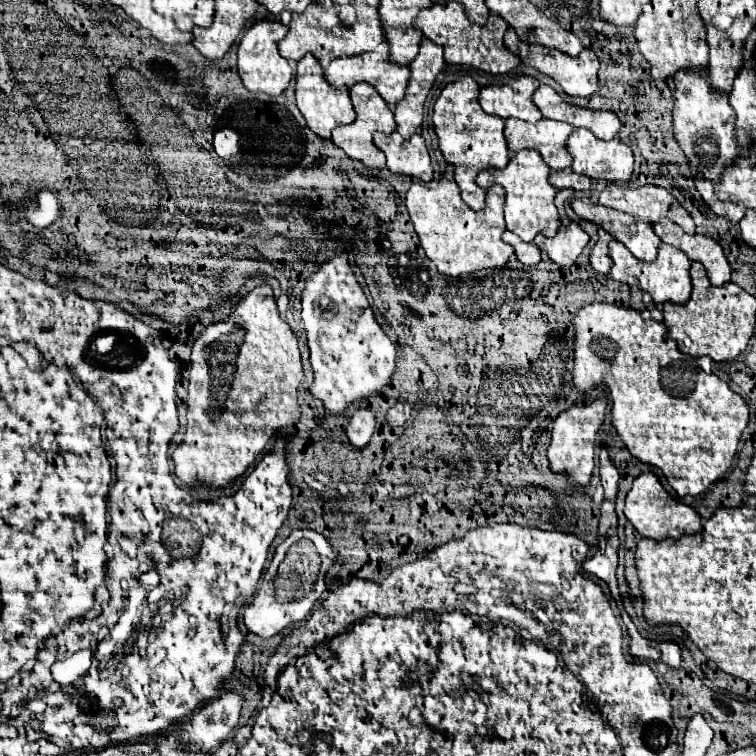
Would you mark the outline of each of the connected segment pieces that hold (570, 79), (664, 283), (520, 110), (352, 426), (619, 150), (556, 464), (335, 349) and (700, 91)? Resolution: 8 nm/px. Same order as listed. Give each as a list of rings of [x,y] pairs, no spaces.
[[[514,28],[506,30],[504,44],[514,50],[514,40],[524,64],[538,62],[538,70],[554,78],[562,90],[570,96],[590,96],[598,88],[598,58],[592,50],[584,50],[580,56],[570,56],[564,52],[546,52],[530,60],[530,44],[518,40]]]
[[[618,240],[610,242],[610,258],[614,260],[614,266],[610,270],[612,280],[624,282],[624,284],[636,284],[640,290],[648,292],[654,300],[654,304],[674,302],[674,304],[686,304],[692,296],[692,278],[690,278],[690,260],[686,254],[670,244],[660,244],[658,258],[654,262],[642,262],[626,246],[622,246]]]
[[[520,76],[512,84],[504,86],[484,86],[480,90],[480,106],[488,114],[496,114],[500,118],[520,118],[526,122],[538,122],[542,112],[532,102],[532,94],[538,88],[538,80],[534,76]]]
[[[358,410],[358,412],[354,412],[354,416],[350,418],[350,424],[346,426],[350,442],[356,448],[366,446],[370,442],[372,434],[374,434],[374,426],[376,426],[376,420],[374,420],[374,414],[370,410]]]
[[[576,128],[568,140],[568,152],[572,154],[572,170],[586,174],[592,180],[610,180],[610,182],[628,182],[634,168],[634,152],[622,140],[600,140],[586,128]]]
[[[600,396],[586,404],[574,404],[568,410],[564,410],[556,420],[552,428],[552,444],[548,448],[548,460],[550,468],[554,472],[566,472],[570,474],[572,484],[588,486],[592,470],[594,470],[594,446],[596,446],[596,434],[604,422],[606,412],[606,398]]]
[[[346,252],[322,262],[318,270],[306,278],[306,288],[302,292],[302,320],[310,342],[310,362],[314,370],[310,392],[324,402],[326,412],[346,414],[348,406],[380,394],[390,384],[396,372],[396,344],[378,324]]]
[[[684,68],[674,76],[674,136],[690,160],[692,176],[702,172],[708,180],[718,180],[722,168],[738,156],[734,142],[734,110],[728,104],[728,94],[710,86],[708,68]]]

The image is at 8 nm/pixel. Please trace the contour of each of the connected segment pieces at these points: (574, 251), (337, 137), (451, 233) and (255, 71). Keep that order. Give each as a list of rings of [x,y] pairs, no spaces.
[[[564,188],[556,196],[556,208],[562,218],[562,228],[558,230],[558,234],[554,238],[546,238],[542,234],[538,234],[534,238],[534,244],[540,250],[544,250],[548,254],[548,258],[562,268],[572,266],[590,240],[590,236],[582,230],[582,226],[576,220],[568,218],[568,214],[564,210],[564,204],[566,204],[566,200],[570,200],[572,194],[574,194],[574,190]]]
[[[354,84],[354,88],[350,88],[350,98],[352,98],[352,104],[354,104],[354,110],[356,110],[356,120],[352,124],[346,124],[346,126],[338,126],[334,132],[332,132],[332,142],[336,146],[340,146],[350,158],[354,160],[360,160],[362,164],[370,166],[370,168],[384,168],[386,164],[386,156],[384,152],[380,152],[376,146],[374,146],[374,140],[372,140],[372,134],[376,130],[380,132],[394,132],[396,130],[396,120],[394,120],[394,112],[388,108],[388,104],[382,100],[382,96],[378,96],[378,92],[370,86],[370,84]]]
[[[442,178],[426,184],[412,182],[410,190],[406,192],[406,208],[410,220],[414,222],[420,244],[426,256],[436,264],[436,268],[448,276],[470,274],[484,268],[500,268],[510,260],[514,248],[502,240],[502,234],[506,230],[502,204],[504,192],[498,184],[494,184],[488,190],[486,208],[470,214],[470,208],[460,200],[460,188],[454,178]]]
[[[258,20],[242,36],[242,42],[238,48],[238,74],[242,78],[242,84],[250,92],[264,92],[268,96],[278,96],[290,84],[292,80],[290,62],[278,52],[278,42],[286,36],[286,32],[288,32],[288,26],[284,26],[278,20]]]

